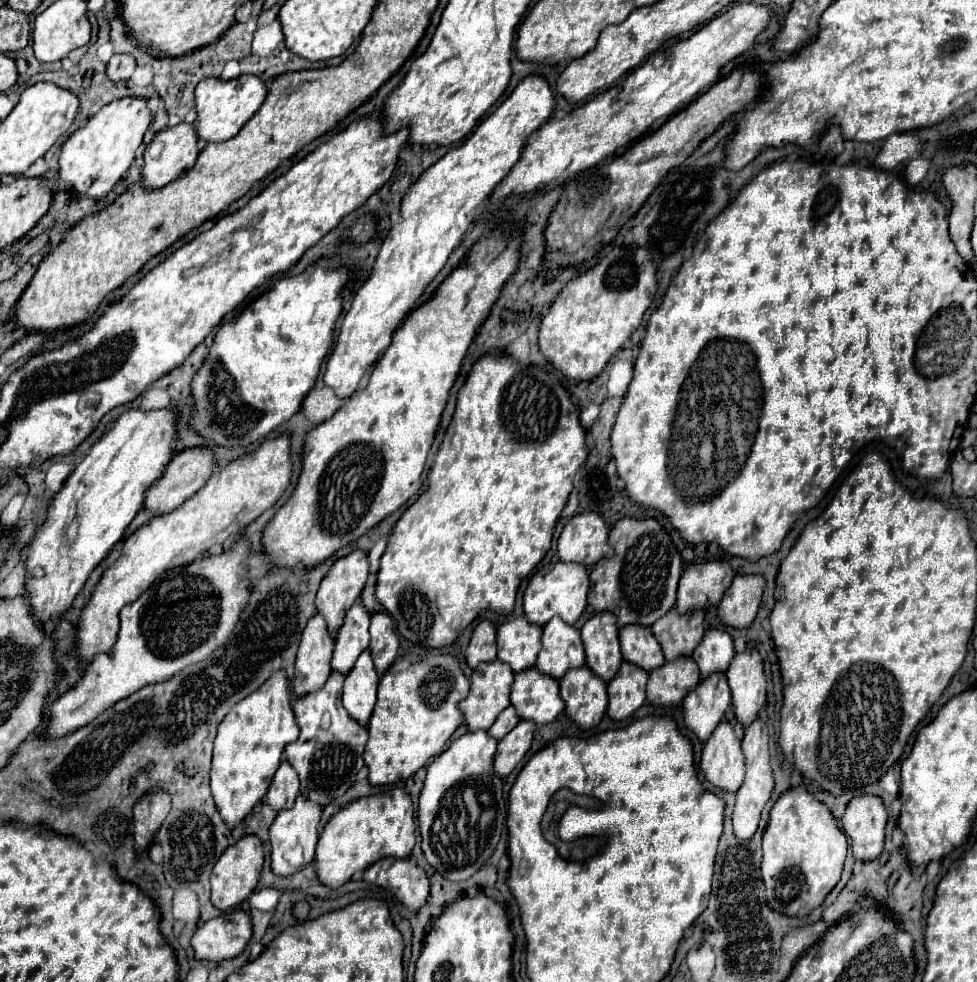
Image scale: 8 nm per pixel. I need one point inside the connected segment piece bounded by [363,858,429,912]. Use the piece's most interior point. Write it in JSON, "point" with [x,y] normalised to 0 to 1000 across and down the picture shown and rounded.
{"point":[418,899]}

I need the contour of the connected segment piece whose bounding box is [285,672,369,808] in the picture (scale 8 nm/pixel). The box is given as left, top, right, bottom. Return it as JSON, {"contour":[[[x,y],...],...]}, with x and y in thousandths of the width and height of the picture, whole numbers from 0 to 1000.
{"contour":[[[339,684],[329,703],[302,713],[300,723],[306,739],[306,752],[292,762],[292,772],[302,782],[308,796],[306,809],[314,811],[318,817],[324,817],[331,823],[343,813],[351,811],[355,802],[363,798],[363,790],[372,782],[369,768],[378,752],[376,741],[363,737],[349,717],[351,692],[351,688]]]}

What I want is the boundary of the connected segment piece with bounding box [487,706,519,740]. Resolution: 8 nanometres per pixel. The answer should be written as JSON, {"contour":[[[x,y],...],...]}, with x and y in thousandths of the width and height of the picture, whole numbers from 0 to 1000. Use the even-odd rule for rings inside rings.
{"contour":[[[521,719],[521,721],[517,721],[517,723],[509,729],[507,737],[498,743],[498,747],[505,749],[507,754],[513,754],[515,749],[519,749],[519,747],[529,739],[529,735],[531,735],[531,731],[529,731],[529,727],[527,727],[527,721]]]}

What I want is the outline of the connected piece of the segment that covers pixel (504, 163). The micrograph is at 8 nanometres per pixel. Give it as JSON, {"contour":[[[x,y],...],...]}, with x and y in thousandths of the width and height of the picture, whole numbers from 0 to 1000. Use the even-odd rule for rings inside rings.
{"contour":[[[552,77],[535,79],[523,98],[486,130],[472,151],[460,153],[421,187],[410,204],[412,224],[400,232],[390,248],[382,275],[365,295],[359,316],[351,324],[345,350],[335,367],[331,387],[347,405],[357,405],[367,397],[378,375],[400,350],[406,332],[472,246],[484,226],[486,214],[496,208],[505,191],[529,167],[541,136],[564,120],[566,110],[568,100],[562,86]]]}

